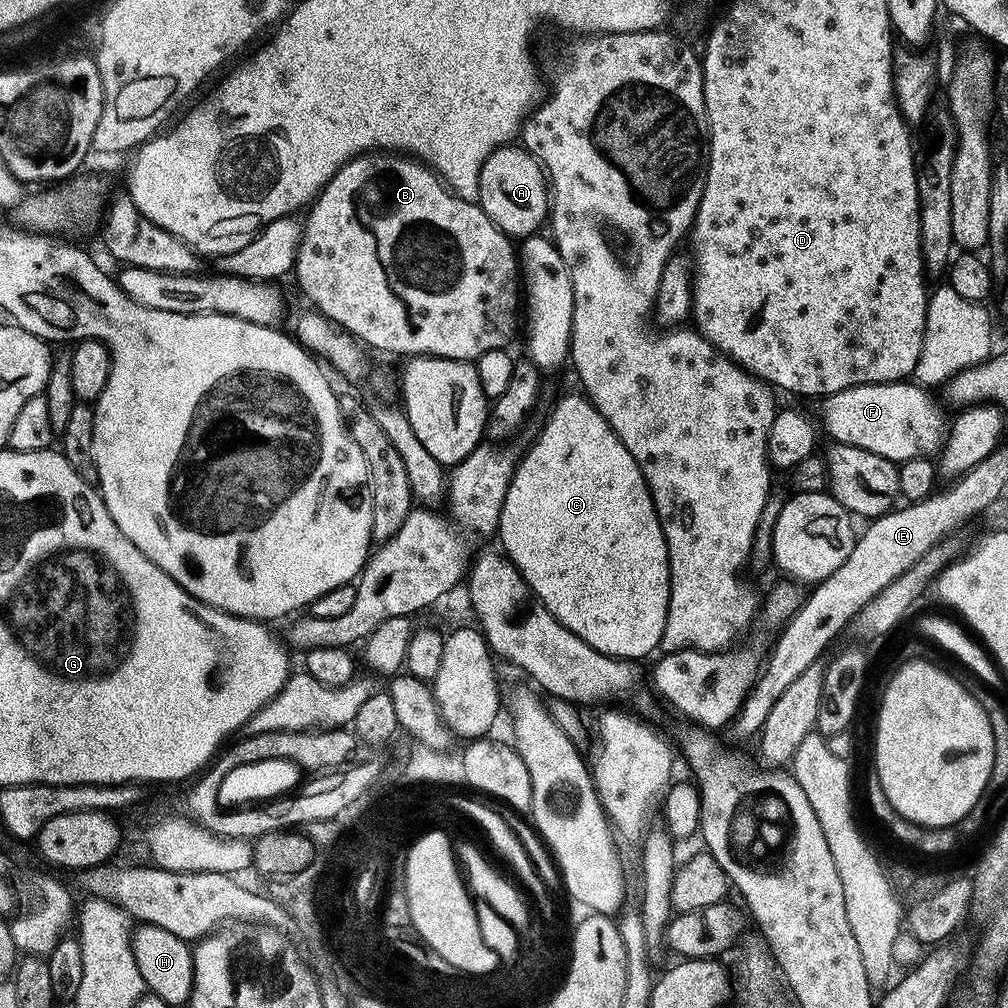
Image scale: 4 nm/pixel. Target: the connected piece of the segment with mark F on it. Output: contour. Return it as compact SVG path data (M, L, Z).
M897 382L895 384L859 384L853 388L847 388L841 392L836 392L832 396L823 397L822 403L824 404L820 408L820 420L819 423L822 425L824 423L824 428L826 431L832 435L831 439L837 444L853 444L858 446L862 450L870 450L874 454L879 456L885 456L887 460L895 460L897 462L903 462L906 460L915 460L921 454L932 454L928 452L933 452L933 454L939 453L941 451L942 445L946 439L946 420L944 424L944 416L940 413L940 408L938 405L932 401L931 391L925 390L921 385L915 382Z

